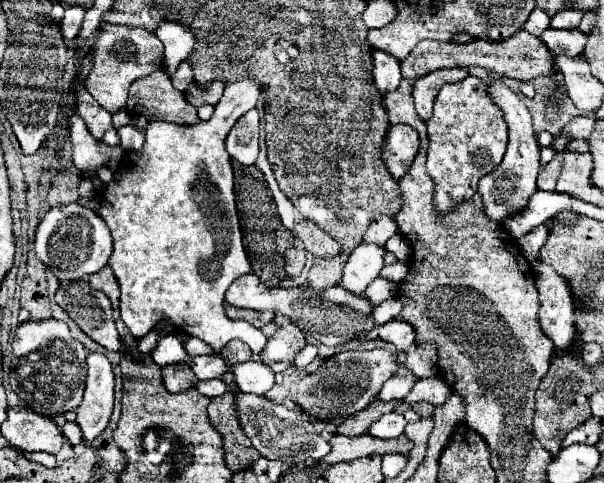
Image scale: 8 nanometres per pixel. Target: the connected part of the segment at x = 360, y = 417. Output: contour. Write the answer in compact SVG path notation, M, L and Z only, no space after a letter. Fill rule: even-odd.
M375 400L371 402L365 410L349 416L341 426L337 426L337 434L345 434L345 436L361 436L365 434L365 430L383 414L393 412L395 410L395 402L381 402Z

